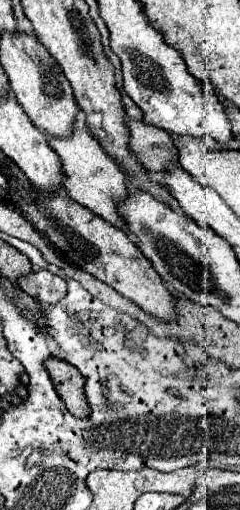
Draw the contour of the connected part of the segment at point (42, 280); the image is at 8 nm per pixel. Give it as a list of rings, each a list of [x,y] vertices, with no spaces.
[[[47,269],[31,271],[17,279],[19,289],[43,303],[57,303],[67,293],[67,283],[59,275],[49,273]]]

